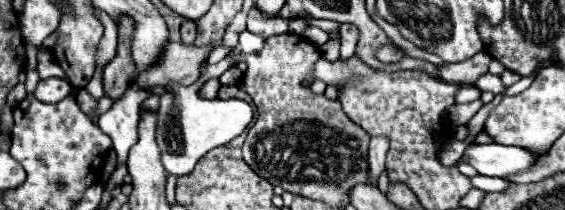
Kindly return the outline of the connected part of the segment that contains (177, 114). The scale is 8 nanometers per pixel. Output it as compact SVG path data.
M234 48L218 63L207 65L205 74L192 86L182 86L182 84L174 84L174 82L164 86L168 92L164 92L160 96L160 106L156 110L156 116L158 116L158 120L156 120L156 142L160 146L162 164L164 164L164 170L168 174L172 174L172 176L190 174L194 170L196 162L206 152L234 140L252 122L254 112L252 112L248 102L238 100L238 98L228 98L228 100L214 98L214 100L208 100L208 98L200 96L202 85L209 79L218 77L218 75L228 70L239 53L240 50Z

